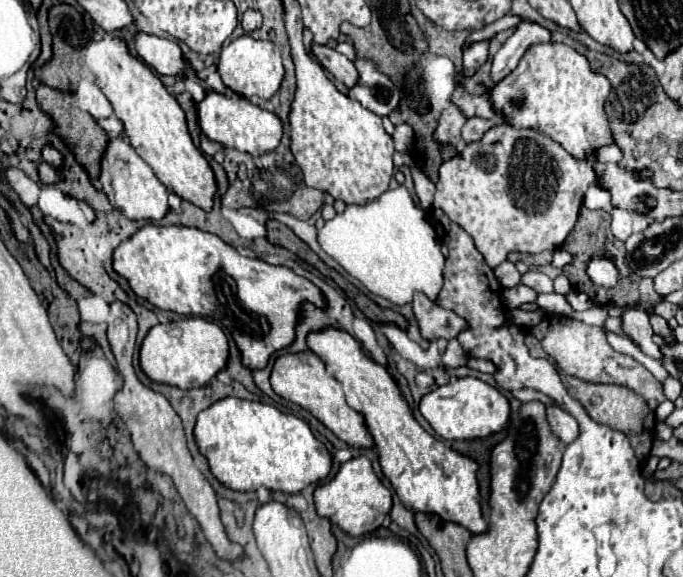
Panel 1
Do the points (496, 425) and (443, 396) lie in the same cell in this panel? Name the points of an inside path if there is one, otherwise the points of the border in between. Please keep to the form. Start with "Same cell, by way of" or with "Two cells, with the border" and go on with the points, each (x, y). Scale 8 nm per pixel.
Same cell, by way of (458, 387)

